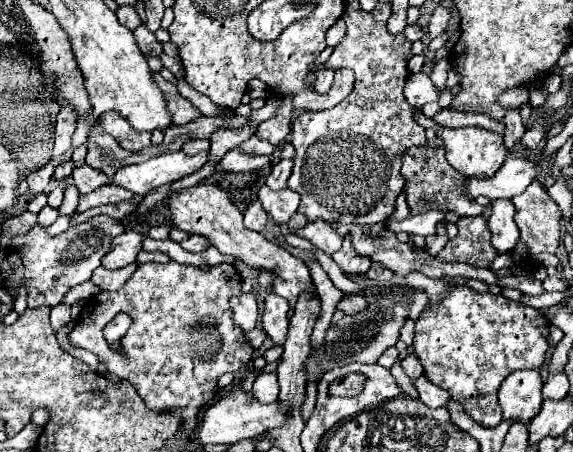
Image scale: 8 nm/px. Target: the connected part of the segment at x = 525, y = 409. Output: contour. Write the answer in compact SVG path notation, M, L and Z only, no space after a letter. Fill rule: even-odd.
M519 370L507 376L507 380L499 388L499 404L503 408L503 418L529 424L529 420L541 410L541 386L543 382L539 372Z

